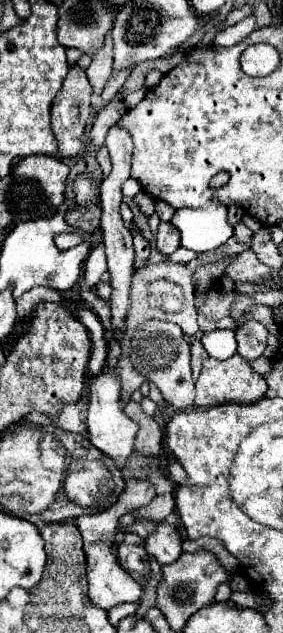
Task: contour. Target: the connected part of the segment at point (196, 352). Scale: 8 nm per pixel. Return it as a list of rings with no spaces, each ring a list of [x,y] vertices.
[[[195,339],[191,345],[191,368],[194,373],[194,379],[200,375],[200,369],[202,369],[202,361],[208,357],[206,349],[202,346],[199,339]]]

